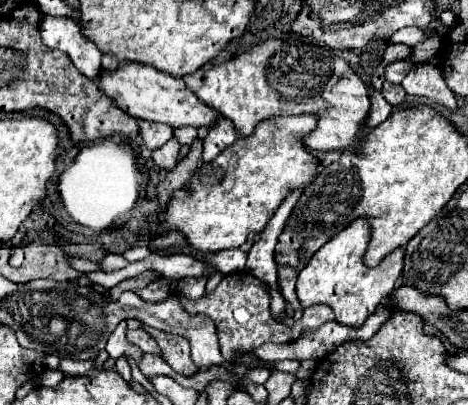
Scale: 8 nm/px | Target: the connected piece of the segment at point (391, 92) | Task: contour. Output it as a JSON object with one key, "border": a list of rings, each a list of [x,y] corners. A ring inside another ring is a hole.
{"border":[[[385,81],[381,93],[383,93],[383,97],[385,97],[393,107],[397,107],[397,105],[401,105],[401,103],[405,101],[405,91],[403,91],[401,85],[393,85],[393,83]]]}

